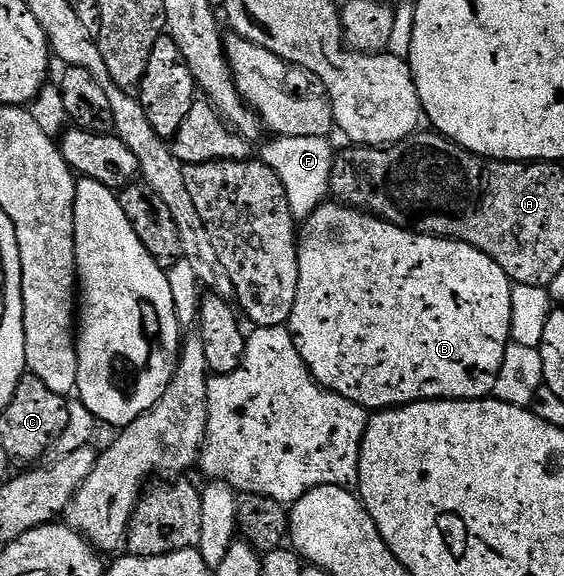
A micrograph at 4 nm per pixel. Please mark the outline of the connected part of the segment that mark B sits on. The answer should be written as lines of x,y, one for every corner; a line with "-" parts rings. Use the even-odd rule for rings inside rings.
326,202
320,204
316,211
310,214
308,220
304,221
303,227
300,229
297,242
297,261
299,262
299,290
295,294
295,310
291,310
291,318
287,327
290,334
293,335
293,341
303,358
303,362
309,367
309,373
313,375
314,380
326,392
339,394
366,410
396,408
398,406
414,404
416,400
484,400
493,396
493,387
497,384
497,375
503,366
505,348
511,343
511,294
513,293
514,283
509,279
509,275
495,261
487,258
487,254
483,254
466,244
461,244
457,240
446,240
440,236
418,236
416,232
407,232
399,226
390,224
388,220
380,216
371,216
368,212
362,212
361,209
354,208
348,204

